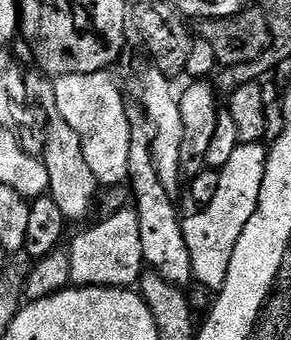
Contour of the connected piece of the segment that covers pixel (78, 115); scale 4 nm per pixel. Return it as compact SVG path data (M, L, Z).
M98 71L92 75L61 75L54 80L55 111L77 133L81 149L93 177L104 188L122 184L128 178L131 126L127 120L128 104L123 103L119 87L110 79L110 74Z

